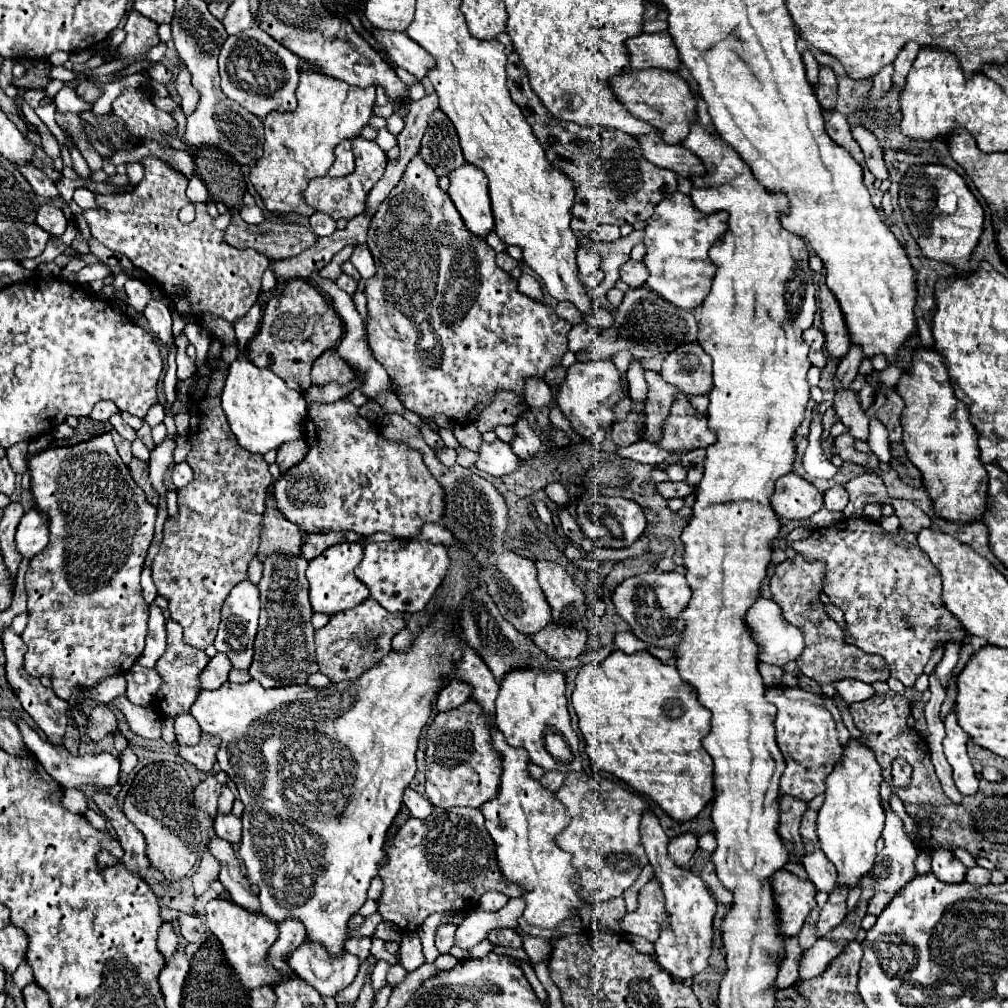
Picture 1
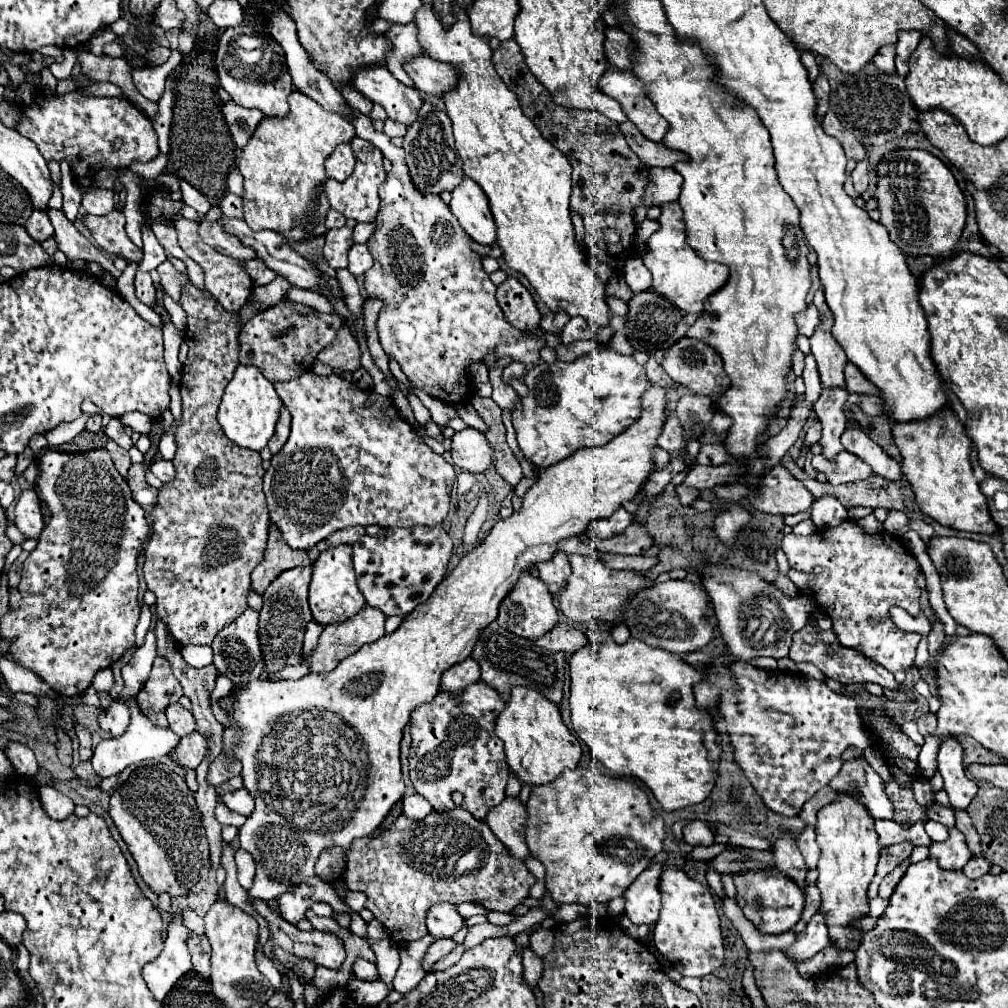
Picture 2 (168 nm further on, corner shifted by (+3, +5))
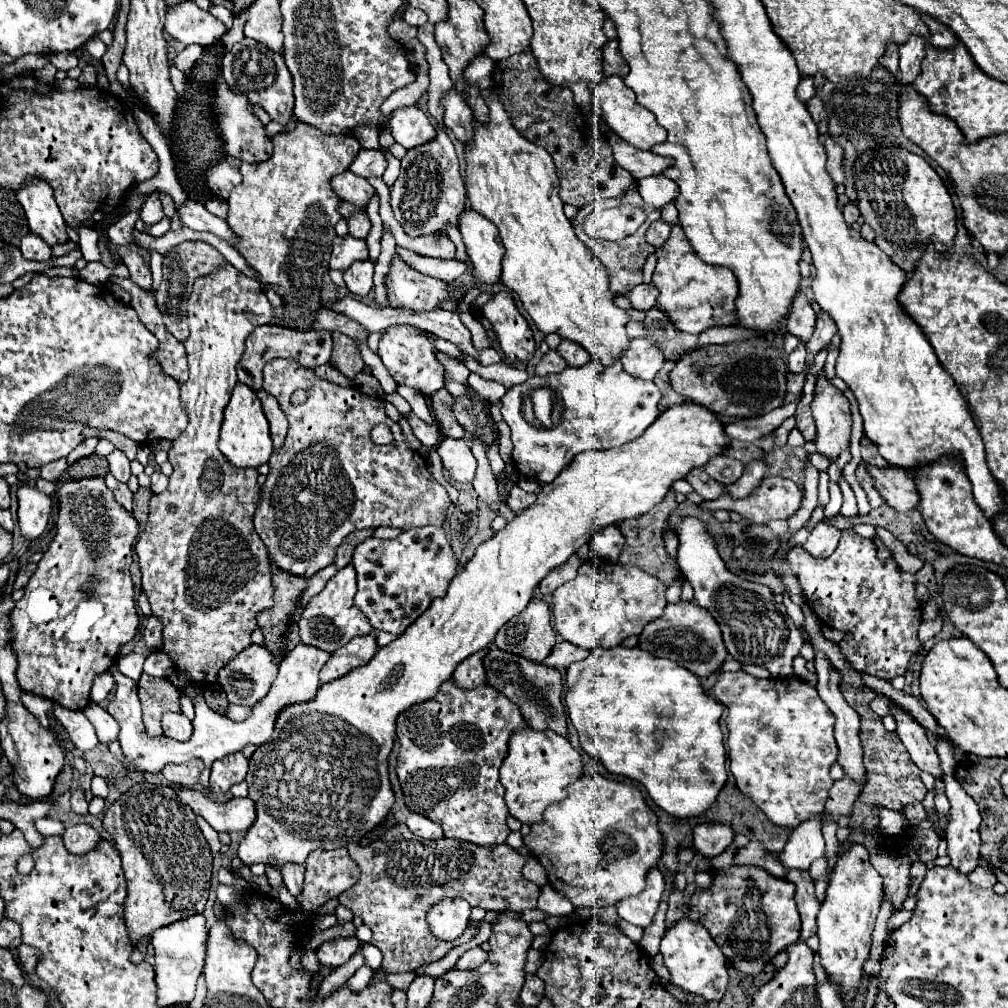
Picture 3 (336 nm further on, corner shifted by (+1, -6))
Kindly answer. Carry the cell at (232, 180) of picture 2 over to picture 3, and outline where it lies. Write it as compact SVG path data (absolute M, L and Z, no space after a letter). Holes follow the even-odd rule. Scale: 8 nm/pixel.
M222 160L222 164L214 164L212 168L208 168L206 174L208 186L210 190L218 196L228 200L230 192L242 184L242 174L238 170L238 166L234 166L232 160Z

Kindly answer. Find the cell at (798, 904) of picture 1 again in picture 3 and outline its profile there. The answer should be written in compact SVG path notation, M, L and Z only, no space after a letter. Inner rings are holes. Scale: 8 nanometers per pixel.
M730 866L724 874L714 874L712 890L698 890L692 896L688 916L708 928L726 960L744 974L760 972L780 950L800 938L794 884L754 866Z

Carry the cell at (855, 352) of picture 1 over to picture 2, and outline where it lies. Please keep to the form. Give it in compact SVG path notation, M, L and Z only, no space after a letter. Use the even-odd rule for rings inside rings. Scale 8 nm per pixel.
M824 389L820 395L820 401L814 404L817 419L822 424L822 439L819 444L822 447L822 455L828 461L836 461L836 455L844 451L840 437L846 429L846 417L842 411L844 401L848 399L848 389Z

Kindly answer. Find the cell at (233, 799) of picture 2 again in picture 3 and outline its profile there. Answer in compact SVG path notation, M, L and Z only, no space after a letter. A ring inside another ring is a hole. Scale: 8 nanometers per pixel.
M174 788L184 804L216 830L216 832L246 832L256 820L256 808L250 798L232 798L228 802L214 802L196 790Z

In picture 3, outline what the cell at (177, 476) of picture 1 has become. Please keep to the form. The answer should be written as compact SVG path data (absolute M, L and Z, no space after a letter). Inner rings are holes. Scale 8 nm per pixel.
M156 470L154 474L152 474L152 486L150 486L150 490L154 492L154 494L160 494L160 492L164 492L168 488L168 476L164 476L160 470Z

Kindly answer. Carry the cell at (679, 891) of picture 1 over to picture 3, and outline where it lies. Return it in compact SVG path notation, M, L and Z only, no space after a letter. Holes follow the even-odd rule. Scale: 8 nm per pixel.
M682 916L674 926L670 926L662 938L660 952L664 956L664 964L670 970L670 982L686 992L694 992L704 996L708 1002L720 1000L726 992L728 984L728 972L726 972L726 960L720 952L718 944L712 940L704 924L698 920L692 920L688 916Z

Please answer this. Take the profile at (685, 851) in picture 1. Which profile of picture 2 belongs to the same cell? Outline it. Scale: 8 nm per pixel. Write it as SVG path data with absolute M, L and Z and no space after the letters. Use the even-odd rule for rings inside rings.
M690 821L686 827L684 827L684 841L688 845L714 845L714 837L716 833L708 827L708 823L704 821Z

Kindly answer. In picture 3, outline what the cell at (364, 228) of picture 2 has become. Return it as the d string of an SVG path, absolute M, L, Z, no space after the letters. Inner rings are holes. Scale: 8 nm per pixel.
M372 177L368 181L380 196L380 216L384 222L384 228L388 234L394 236L398 246L410 248L412 252L418 252L422 256L432 256L432 258L456 258L456 248L450 242L448 236L418 236L418 238L410 238L406 236L404 228L398 226L398 220L392 216L392 206L390 206L390 188L385 185L381 178Z

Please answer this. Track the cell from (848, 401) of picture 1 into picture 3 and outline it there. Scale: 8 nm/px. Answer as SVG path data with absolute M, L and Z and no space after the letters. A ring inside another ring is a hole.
M862 462L870 476L874 478L874 488L880 492L880 496L886 500L888 506L896 508L898 512L906 512L912 510L918 504L918 492L912 480L912 474L908 474L902 468L878 468L874 464L866 464Z

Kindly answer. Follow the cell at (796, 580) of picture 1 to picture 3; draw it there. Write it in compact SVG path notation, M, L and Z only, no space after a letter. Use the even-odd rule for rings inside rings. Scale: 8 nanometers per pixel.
M890 700L890 710L892 710L892 716L894 716L896 724L898 724L896 732L898 732L900 740L902 740L902 744L906 746L908 754L912 756L914 764L920 770L930 772L936 778L944 776L942 770L940 770L938 754L936 754L934 746L928 742L926 730L922 728L922 724L918 724L910 712L906 712L902 706L898 706L892 700Z

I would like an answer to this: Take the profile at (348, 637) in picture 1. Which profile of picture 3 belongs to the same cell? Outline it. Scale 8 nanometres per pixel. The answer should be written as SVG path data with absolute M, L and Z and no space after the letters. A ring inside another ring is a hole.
M376 634L368 636L356 636L356 640L350 640L344 648L338 648L330 654L330 660L320 670L320 682L332 682L344 674L348 674L352 668L364 666L370 662L370 658L378 652Z

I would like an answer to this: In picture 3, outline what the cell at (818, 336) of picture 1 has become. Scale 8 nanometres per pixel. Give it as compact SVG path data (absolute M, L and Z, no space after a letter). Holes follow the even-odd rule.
M796 296L790 316L788 316L788 332L794 334L796 338L800 338L802 342L808 342L812 332L816 326L816 312L812 310L810 302L806 300L806 296Z

